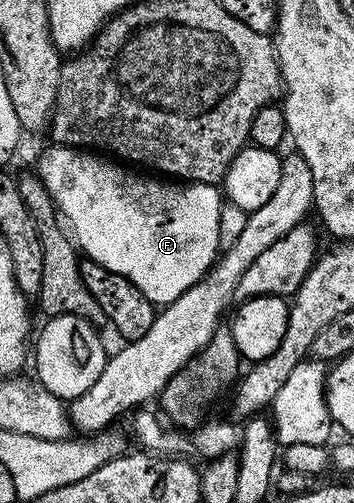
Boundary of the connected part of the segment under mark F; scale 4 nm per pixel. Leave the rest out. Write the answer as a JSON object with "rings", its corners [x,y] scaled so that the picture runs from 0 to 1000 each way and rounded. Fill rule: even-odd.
{"rings":[[[141,290],[107,318],[102,348],[124,362],[136,386],[153,396],[155,416],[181,437],[186,427],[184,443],[192,453],[198,443],[195,459],[218,491],[251,515],[297,529],[308,541],[370,557],[438,608],[466,608],[508,592],[616,517],[627,475],[621,425],[633,390],[602,366],[483,362],[469,354],[412,360],[407,352],[364,338],[379,340],[254,298]]]}

